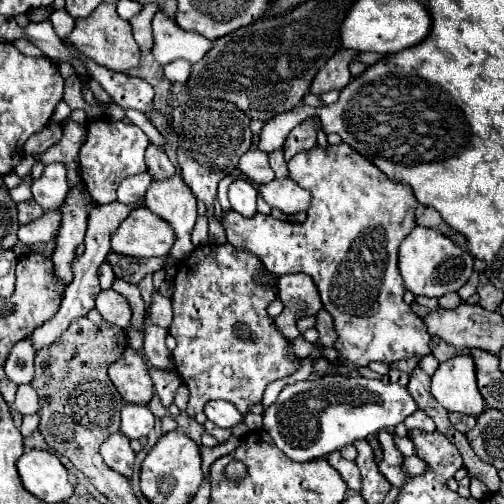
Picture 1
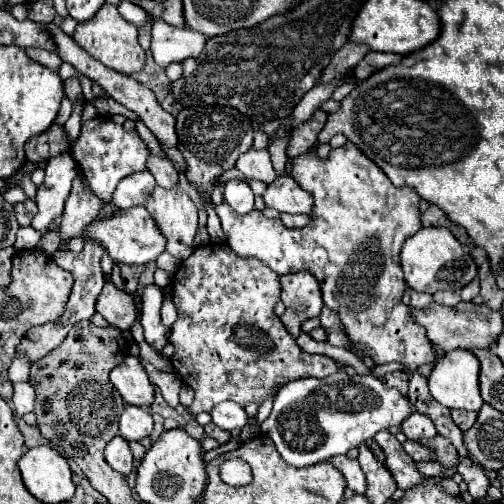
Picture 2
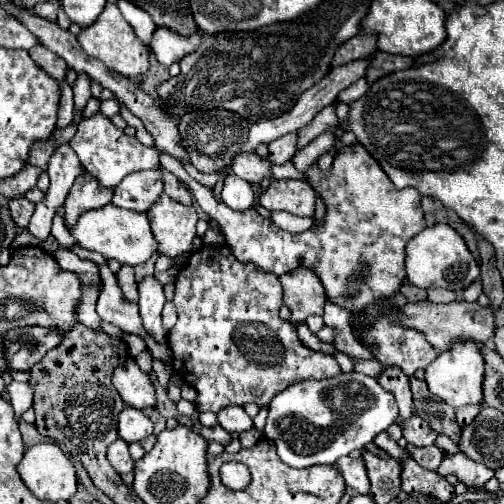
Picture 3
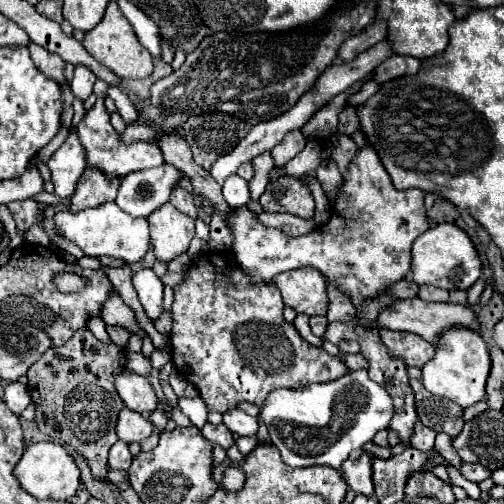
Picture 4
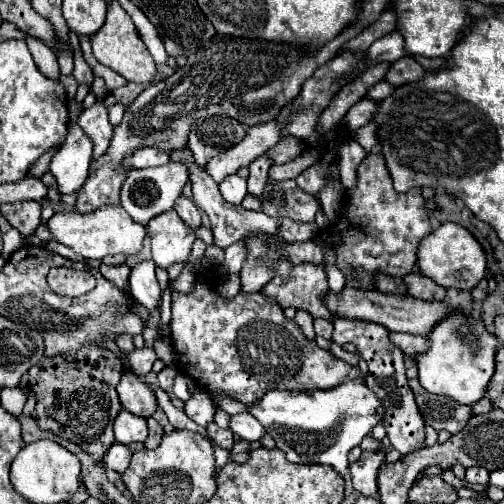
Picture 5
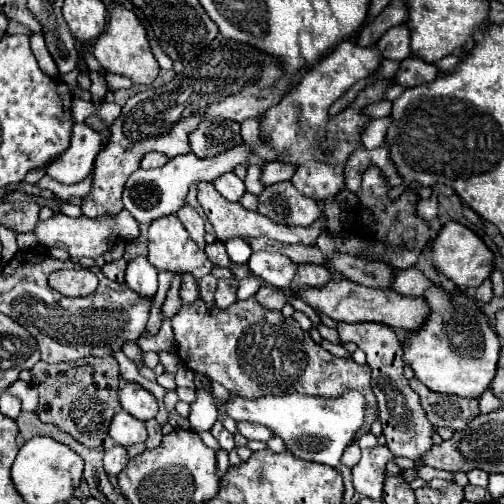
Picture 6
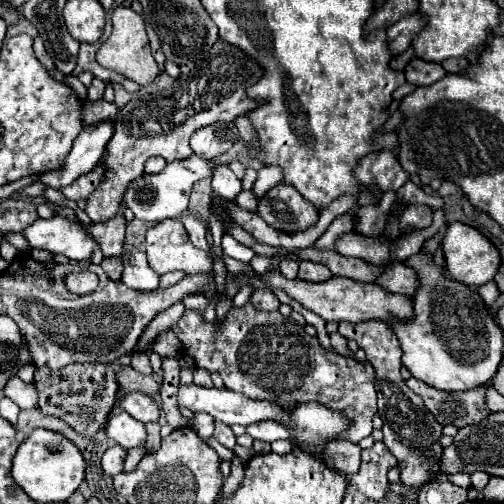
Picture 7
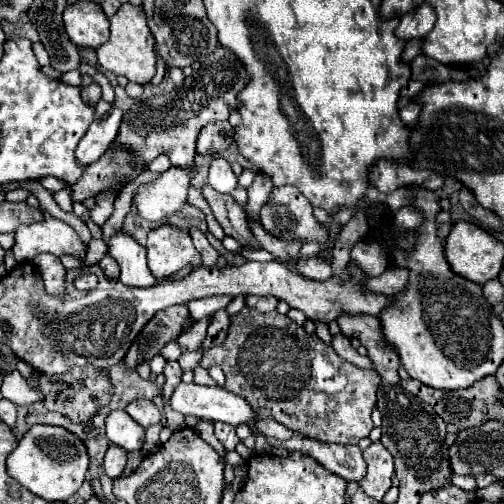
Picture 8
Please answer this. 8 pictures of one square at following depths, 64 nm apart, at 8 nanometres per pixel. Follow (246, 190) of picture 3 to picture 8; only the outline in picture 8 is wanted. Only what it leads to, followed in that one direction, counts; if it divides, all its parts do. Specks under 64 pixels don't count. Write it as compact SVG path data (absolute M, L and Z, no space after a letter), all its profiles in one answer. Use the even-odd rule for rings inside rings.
M214 158L210 164L208 184L222 194L232 194L232 190L238 186L238 178L224 158Z

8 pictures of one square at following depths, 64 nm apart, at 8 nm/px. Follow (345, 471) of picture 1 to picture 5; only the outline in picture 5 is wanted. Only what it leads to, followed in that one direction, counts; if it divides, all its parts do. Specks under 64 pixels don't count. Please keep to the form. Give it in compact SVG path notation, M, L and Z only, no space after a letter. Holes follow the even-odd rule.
M380 451L362 452L362 456L348 466L354 490L358 494L378 498L377 475L379 467L384 461L385 454Z

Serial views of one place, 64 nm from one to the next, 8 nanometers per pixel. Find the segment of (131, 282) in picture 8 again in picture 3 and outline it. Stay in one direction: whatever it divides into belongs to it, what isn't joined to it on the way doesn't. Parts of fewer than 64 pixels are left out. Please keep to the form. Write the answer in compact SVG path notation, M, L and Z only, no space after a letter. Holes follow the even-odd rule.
M146 278L140 286L140 316L142 316L142 326L146 330L146 334L150 334L158 344L166 342L166 330L162 328L162 320L160 320L160 312L162 306L166 302L164 298L164 290L160 286L160 282L156 278Z

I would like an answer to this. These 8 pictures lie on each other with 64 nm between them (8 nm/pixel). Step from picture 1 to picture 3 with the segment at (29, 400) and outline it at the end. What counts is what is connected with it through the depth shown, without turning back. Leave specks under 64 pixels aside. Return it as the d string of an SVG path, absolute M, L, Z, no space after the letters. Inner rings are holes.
M12 382L8 386L8 396L10 396L10 404L16 412L16 418L20 418L30 406L32 406L32 396L34 390L30 384L20 384L20 382Z

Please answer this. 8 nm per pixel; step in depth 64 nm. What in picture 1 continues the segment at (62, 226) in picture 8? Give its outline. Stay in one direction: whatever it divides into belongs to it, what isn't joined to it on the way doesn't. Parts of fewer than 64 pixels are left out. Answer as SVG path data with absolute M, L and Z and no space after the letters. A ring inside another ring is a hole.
M136 208L112 234L112 250L136 258L166 256L174 242L172 226L148 208Z

